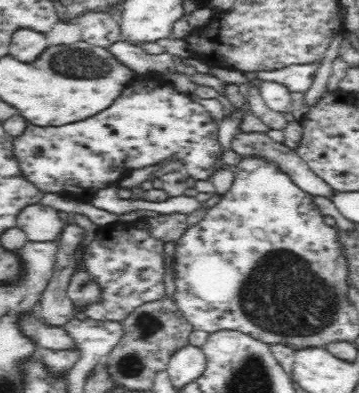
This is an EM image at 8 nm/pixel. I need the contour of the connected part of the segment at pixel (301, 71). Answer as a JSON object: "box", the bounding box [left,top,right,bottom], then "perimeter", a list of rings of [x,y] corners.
{"box":[251,60,320,94],"perimeter":[[[315,60],[315,62],[307,62],[307,64],[285,66],[279,70],[253,70],[251,74],[257,76],[262,82],[276,82],[291,92],[302,94],[310,88],[313,76],[320,67],[320,60]]]}

